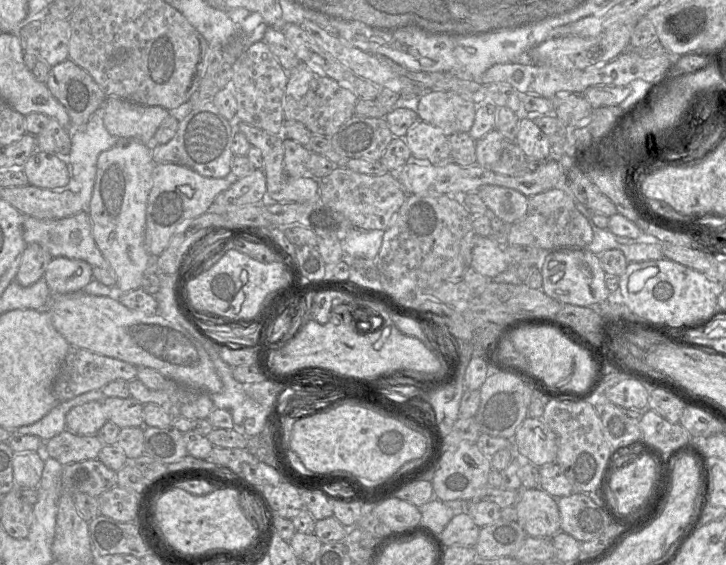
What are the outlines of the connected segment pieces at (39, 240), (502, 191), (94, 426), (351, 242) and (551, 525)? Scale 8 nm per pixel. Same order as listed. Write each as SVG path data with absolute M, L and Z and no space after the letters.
M82 210L75 215L53 220L42 220L25 216L22 225L22 234L26 244L40 244L49 252L51 257L67 257L87 262L91 266L94 279L106 286L115 287L116 274L94 241L92 236L92 221L87 211Z
M485 185L478 190L478 194L493 214L508 224L526 215L528 197L515 189Z
M92 401L73 407L67 413L66 430L79 436L93 436L107 421L102 402Z
M353 226L347 237L341 241L345 257L375 260L382 246L384 232L384 230L361 230Z
M540 487L522 488L518 490L517 500L514 504L517 512L517 522L528 536L552 538L561 531L560 513L557 499Z

